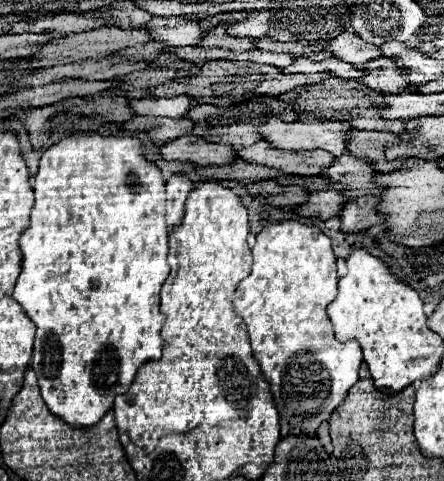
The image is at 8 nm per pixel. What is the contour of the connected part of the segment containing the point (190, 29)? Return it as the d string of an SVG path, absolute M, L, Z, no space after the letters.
M155 16L147 26L143 26L153 40L163 42L167 46L193 46L201 40L205 32L199 30L199 22L187 22L181 16L171 16L171 18L159 18Z

